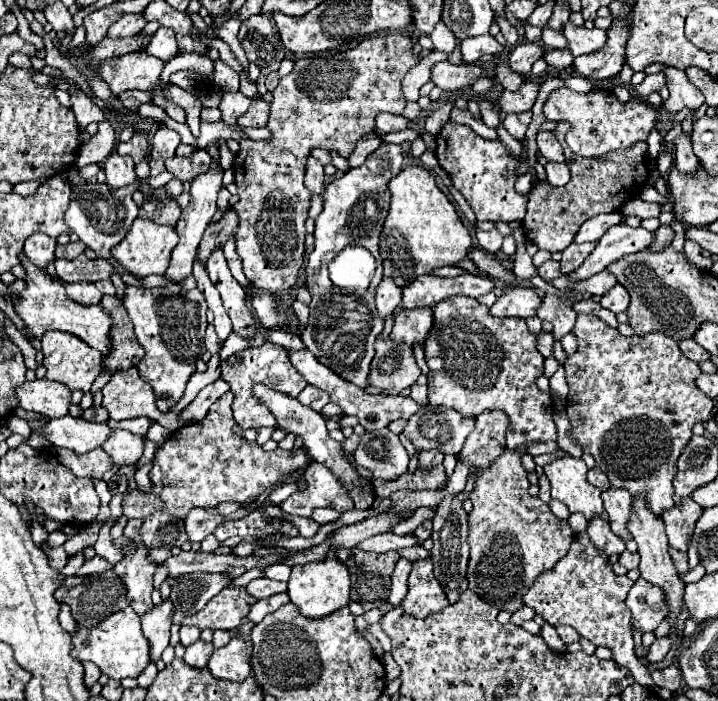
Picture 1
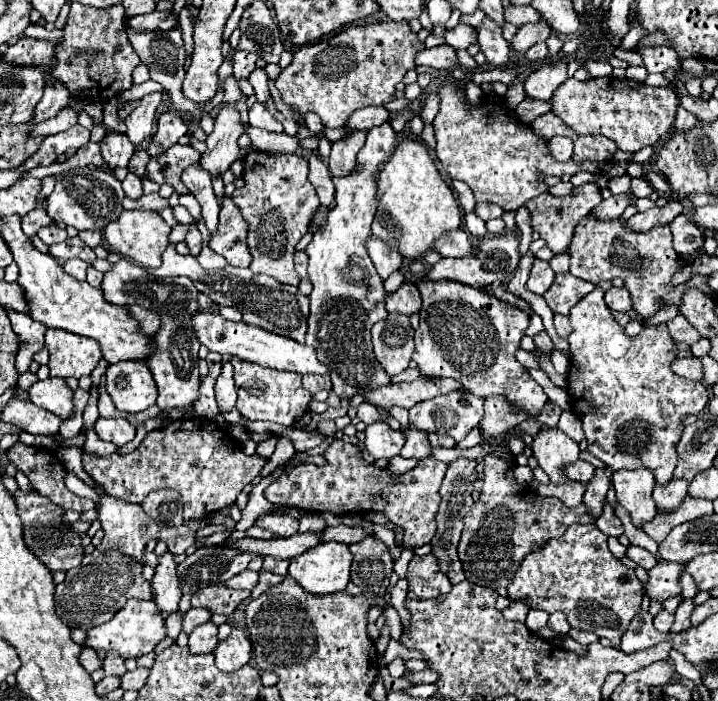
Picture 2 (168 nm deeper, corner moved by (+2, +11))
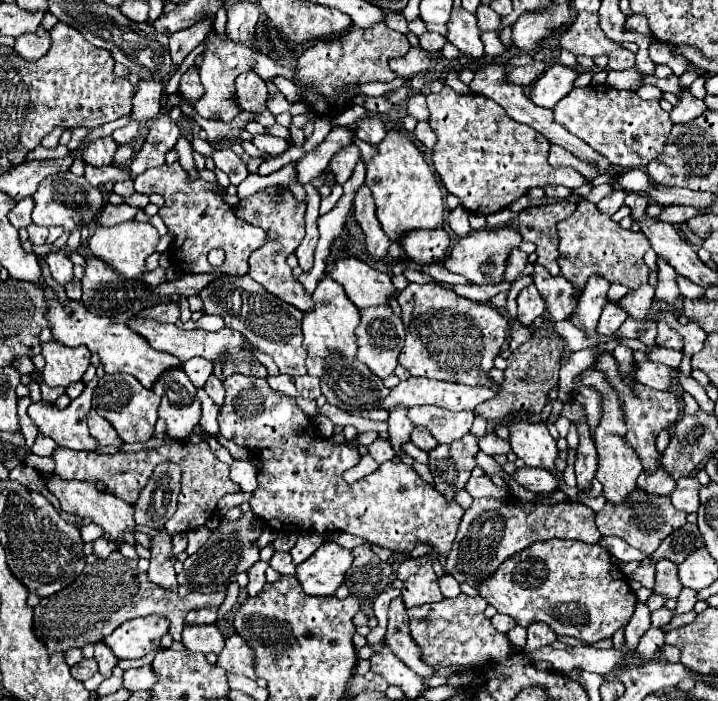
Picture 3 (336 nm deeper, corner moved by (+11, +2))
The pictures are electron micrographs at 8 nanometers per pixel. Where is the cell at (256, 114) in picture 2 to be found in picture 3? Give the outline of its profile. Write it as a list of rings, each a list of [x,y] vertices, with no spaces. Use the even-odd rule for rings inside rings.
[[[258,134],[258,136],[252,136],[252,144],[262,150],[262,152],[268,152],[272,156],[276,154],[282,154],[286,148],[288,148],[288,142],[284,138],[276,138],[276,136],[270,136],[270,134]]]

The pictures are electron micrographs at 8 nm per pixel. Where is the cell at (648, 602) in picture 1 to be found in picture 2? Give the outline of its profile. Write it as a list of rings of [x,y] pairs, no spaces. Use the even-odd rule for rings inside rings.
[[[659,561],[647,573],[649,573],[649,583],[645,585],[645,593],[649,593],[651,601],[665,601],[681,593],[681,587],[679,587],[679,577],[683,573],[681,563]]]

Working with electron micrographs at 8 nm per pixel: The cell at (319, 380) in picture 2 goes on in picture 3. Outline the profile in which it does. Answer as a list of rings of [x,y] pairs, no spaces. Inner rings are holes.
[[[298,376],[296,378],[296,390],[300,392],[300,396],[312,398],[312,400],[316,400],[322,394],[318,378],[312,378],[312,376]]]

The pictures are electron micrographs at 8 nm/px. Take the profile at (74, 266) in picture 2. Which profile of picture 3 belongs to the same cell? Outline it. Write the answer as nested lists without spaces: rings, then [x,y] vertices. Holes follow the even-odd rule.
[[[64,250],[52,252],[52,254],[48,254],[46,262],[48,262],[48,266],[50,266],[52,278],[54,278],[60,286],[66,286],[68,282],[72,282],[72,278],[74,278],[74,272],[72,272],[74,264],[70,262],[68,252],[64,252]]]

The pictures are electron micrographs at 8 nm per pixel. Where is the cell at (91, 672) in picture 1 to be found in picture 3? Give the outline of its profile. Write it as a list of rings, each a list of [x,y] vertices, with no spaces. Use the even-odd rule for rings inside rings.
[[[84,658],[82,662],[78,662],[76,666],[70,668],[70,674],[72,674],[76,680],[80,680],[80,682],[86,682],[86,680],[92,678],[96,672],[98,672],[98,666],[96,666],[96,660],[94,660],[94,658],[90,658],[90,660]]]

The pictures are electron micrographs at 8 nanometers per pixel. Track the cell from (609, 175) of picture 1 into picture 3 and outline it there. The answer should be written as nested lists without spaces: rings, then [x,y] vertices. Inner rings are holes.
[[[562,202],[562,204],[550,204],[550,206],[532,206],[522,210],[516,216],[518,232],[524,240],[534,242],[538,264],[544,266],[552,276],[558,276],[558,222],[566,220],[576,212],[576,202]]]

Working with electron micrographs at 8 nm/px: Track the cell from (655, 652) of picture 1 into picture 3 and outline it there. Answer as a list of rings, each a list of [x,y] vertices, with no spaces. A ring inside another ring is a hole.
[[[660,608],[660,610],[654,610],[654,612],[652,612],[652,626],[654,626],[654,628],[668,626],[670,620],[672,620],[672,612],[670,612],[668,608]]]

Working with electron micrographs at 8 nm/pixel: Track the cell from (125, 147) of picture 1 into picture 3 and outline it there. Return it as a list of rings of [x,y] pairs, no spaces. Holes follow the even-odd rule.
[[[140,82],[138,92],[132,100],[132,122],[146,122],[158,116],[160,112],[160,98],[162,98],[164,86],[160,82]]]

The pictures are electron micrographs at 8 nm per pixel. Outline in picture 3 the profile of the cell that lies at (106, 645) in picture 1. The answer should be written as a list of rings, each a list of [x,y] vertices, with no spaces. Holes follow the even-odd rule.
[[[158,616],[126,620],[104,640],[104,644],[118,660],[142,658],[160,646],[160,638],[168,632],[168,624],[170,622],[166,618]]]

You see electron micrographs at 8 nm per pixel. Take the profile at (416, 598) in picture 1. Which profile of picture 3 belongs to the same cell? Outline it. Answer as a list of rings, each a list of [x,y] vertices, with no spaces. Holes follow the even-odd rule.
[[[430,556],[406,558],[398,566],[398,578],[404,582],[402,600],[406,608],[440,602],[444,598],[438,588],[438,576],[432,570]]]

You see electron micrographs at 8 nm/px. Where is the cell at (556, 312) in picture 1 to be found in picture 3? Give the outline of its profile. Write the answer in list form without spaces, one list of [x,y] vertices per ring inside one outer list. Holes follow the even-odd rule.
[[[536,264],[534,284],[538,286],[538,292],[546,302],[546,312],[550,320],[566,320],[572,314],[580,298],[580,292],[576,292],[566,278],[550,276],[548,270]]]

